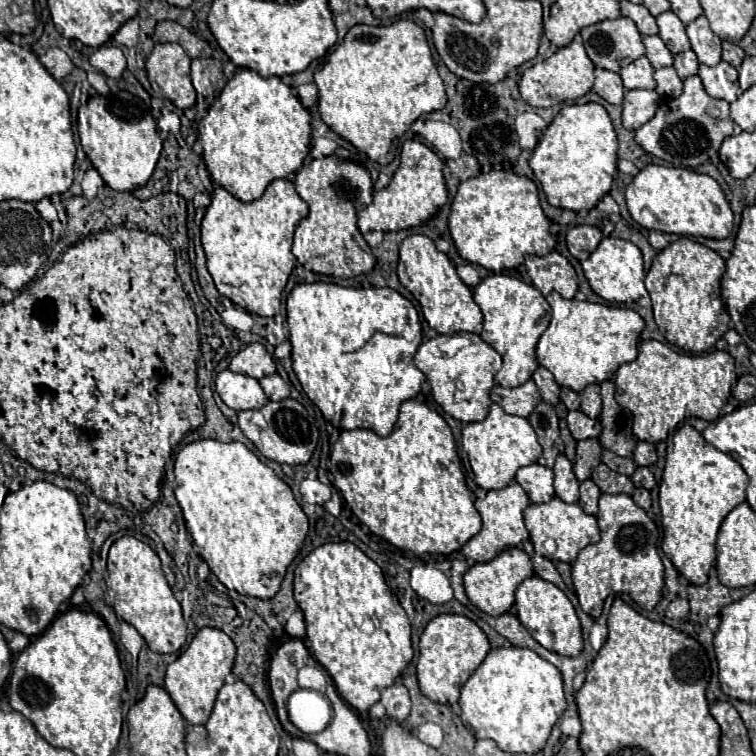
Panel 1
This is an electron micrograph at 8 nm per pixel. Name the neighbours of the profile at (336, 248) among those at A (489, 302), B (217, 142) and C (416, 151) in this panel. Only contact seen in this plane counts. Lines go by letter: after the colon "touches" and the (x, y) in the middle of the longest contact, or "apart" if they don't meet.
A: apart
B: touches (301, 165)
C: touches (359, 213)

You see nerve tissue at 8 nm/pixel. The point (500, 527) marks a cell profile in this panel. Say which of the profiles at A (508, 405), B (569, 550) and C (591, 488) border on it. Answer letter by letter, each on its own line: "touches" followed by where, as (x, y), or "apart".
A: apart
B: touches (524, 520)
C: apart

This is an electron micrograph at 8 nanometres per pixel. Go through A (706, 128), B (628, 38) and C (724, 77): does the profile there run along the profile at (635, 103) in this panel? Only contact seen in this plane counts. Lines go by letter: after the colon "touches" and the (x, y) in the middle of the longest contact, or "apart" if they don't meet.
A: touches (651, 117)
B: apart
C: apart

